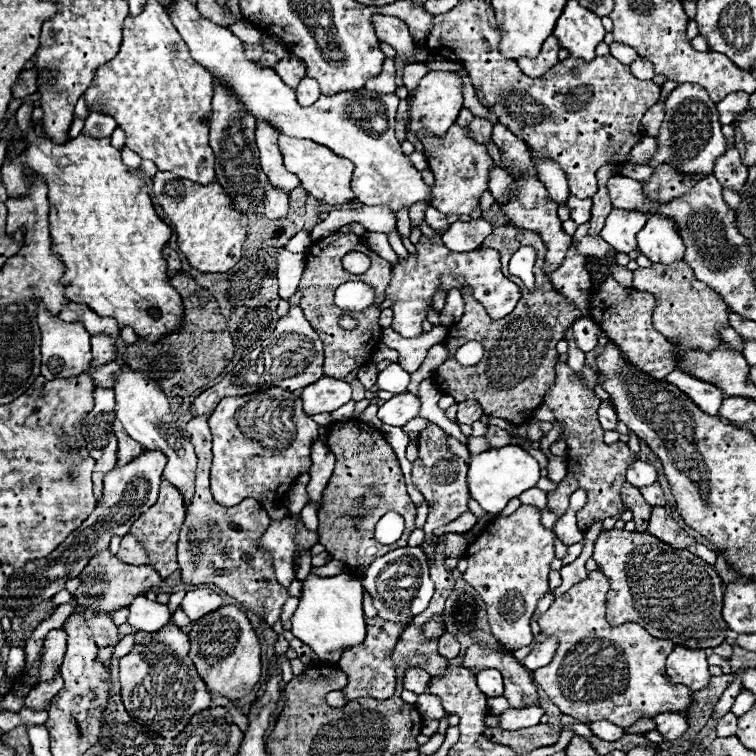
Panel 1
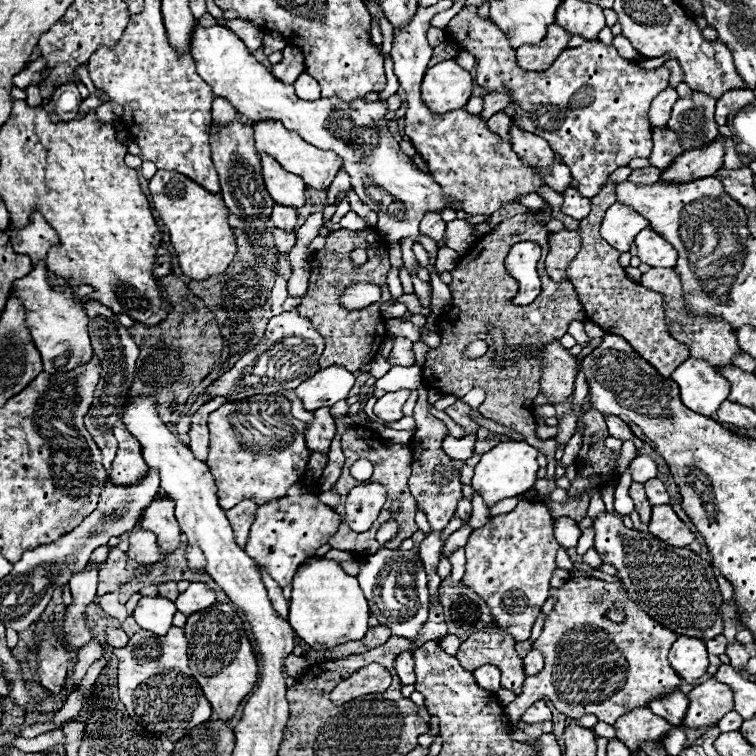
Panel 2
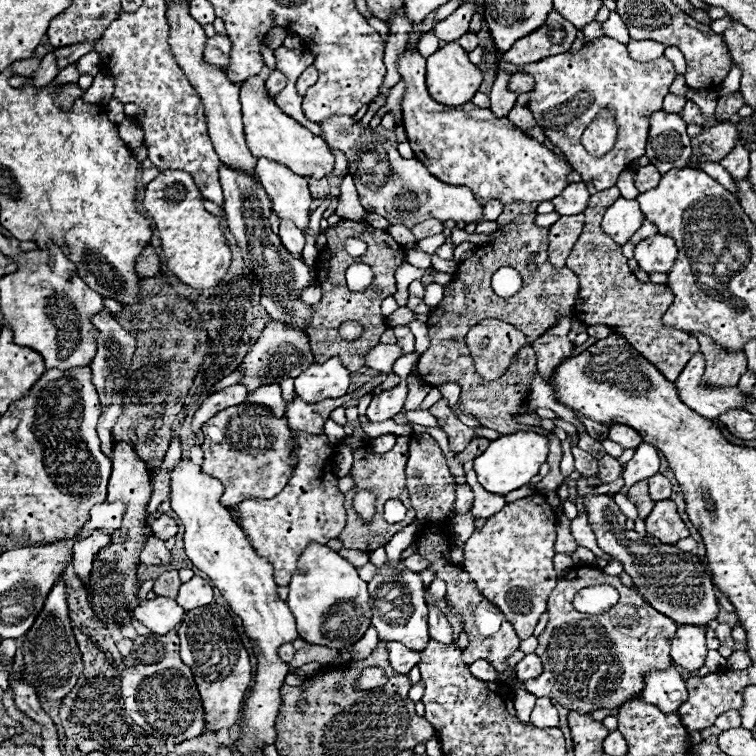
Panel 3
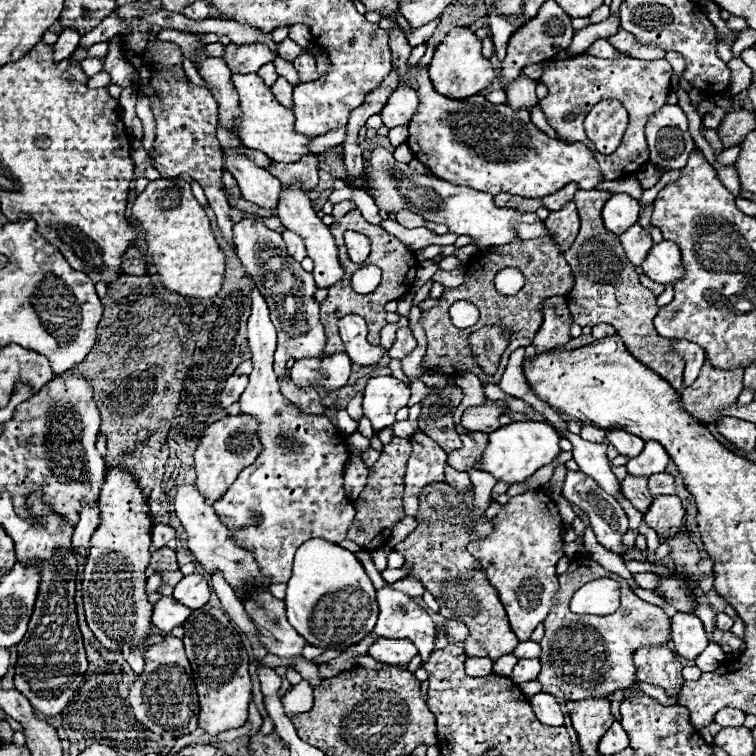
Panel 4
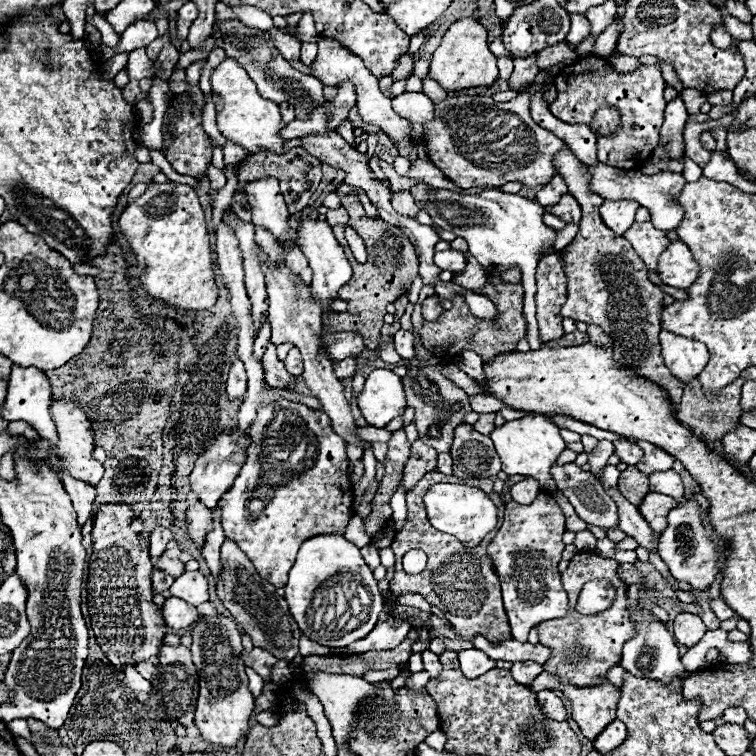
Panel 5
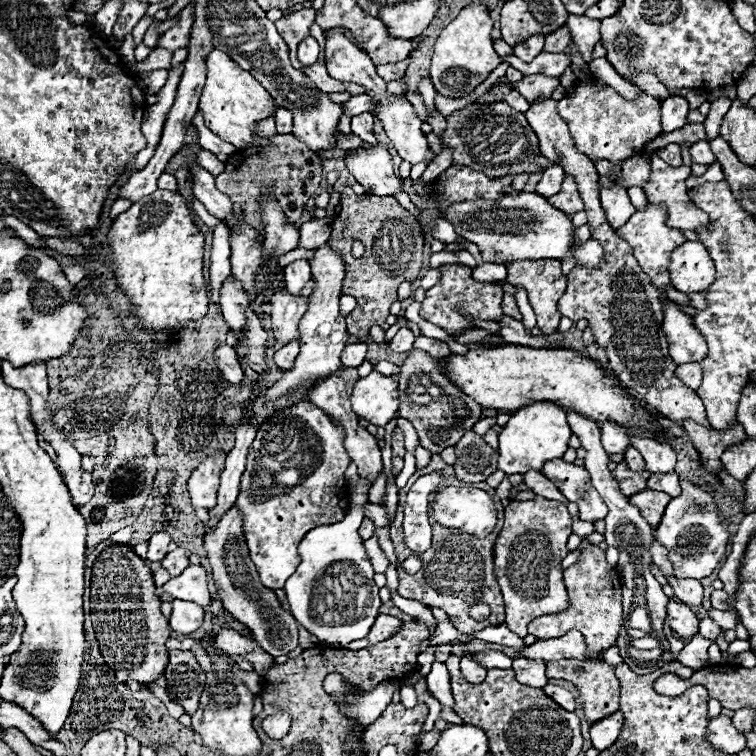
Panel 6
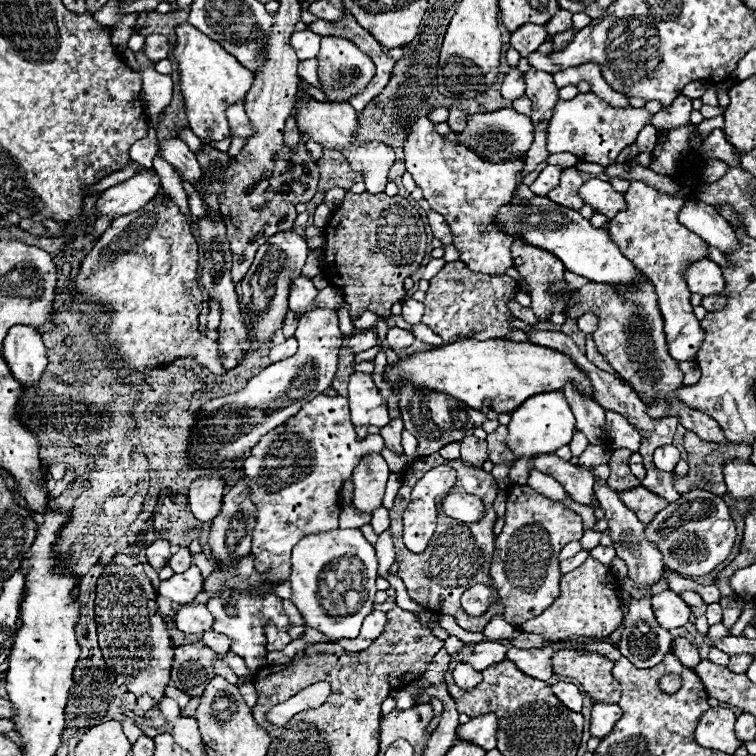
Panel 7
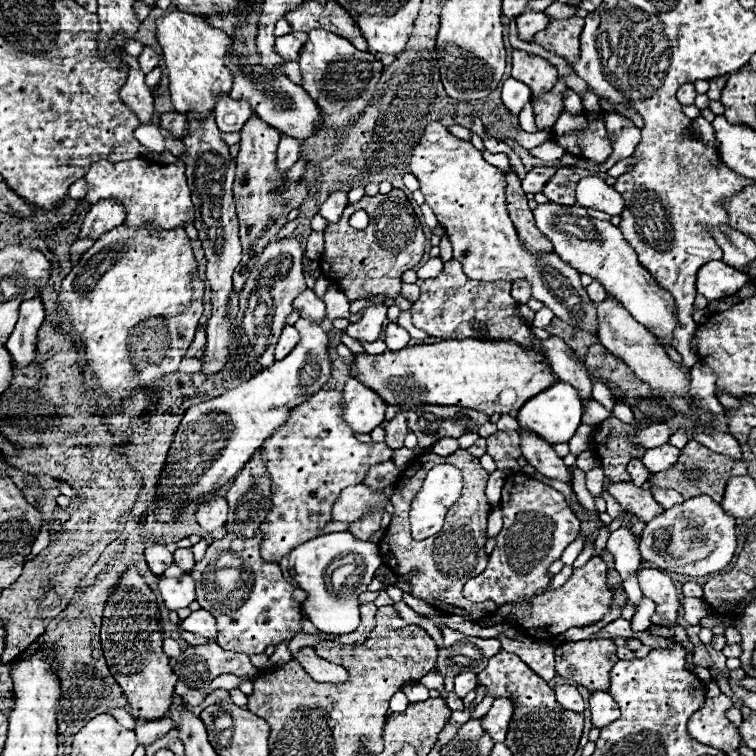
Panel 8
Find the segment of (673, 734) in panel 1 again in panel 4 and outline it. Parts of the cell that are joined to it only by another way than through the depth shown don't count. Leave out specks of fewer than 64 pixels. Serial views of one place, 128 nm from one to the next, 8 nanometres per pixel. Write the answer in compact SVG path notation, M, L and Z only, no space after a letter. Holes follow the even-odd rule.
M668 644L644 646L634 650L634 666L636 678L646 684L658 684L668 694L680 692L684 678L682 678L682 664L678 656L668 648Z

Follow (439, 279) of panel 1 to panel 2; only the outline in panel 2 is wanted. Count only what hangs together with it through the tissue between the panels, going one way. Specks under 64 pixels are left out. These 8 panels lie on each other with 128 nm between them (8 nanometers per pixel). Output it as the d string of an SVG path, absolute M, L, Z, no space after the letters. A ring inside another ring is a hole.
M392 318L386 322L386 330L390 336L394 338L408 338L412 342L416 342L420 338L420 328L412 326L410 322L404 322L400 318Z

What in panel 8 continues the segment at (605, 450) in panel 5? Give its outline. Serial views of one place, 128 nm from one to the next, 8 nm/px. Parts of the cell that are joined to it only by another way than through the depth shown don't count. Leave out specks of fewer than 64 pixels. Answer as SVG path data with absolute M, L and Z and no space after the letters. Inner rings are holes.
M656 422L656 424L652 424L652 426L648 426L648 428L632 434L630 442L638 444L642 448L654 448L654 446L658 448L658 446L664 446L670 440L670 434L672 434L672 430L670 430L668 424Z

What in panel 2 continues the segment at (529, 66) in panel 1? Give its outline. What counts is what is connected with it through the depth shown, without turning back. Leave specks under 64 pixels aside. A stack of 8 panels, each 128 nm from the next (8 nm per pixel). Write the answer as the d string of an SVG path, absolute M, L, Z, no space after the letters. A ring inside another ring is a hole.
M550 24L548 32L544 36L544 40L540 40L534 46L520 46L516 50L516 60L518 66L524 70L546 70L554 58L558 58L558 54L568 46L572 34L566 32L564 28L560 28L558 24Z

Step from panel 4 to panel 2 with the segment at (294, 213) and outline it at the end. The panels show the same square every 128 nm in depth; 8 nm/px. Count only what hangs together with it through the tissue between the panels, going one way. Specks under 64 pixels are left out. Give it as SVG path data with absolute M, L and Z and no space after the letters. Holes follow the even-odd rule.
M262 156L262 176L264 186L276 204L290 206L294 210L304 206L306 184L302 178L282 170L282 166L278 166L278 162L274 162L270 156Z

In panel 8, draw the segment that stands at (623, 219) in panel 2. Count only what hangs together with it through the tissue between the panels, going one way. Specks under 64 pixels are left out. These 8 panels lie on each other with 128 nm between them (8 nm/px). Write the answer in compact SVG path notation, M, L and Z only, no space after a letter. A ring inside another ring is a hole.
M586 176L578 182L576 202L578 206L594 208L610 216L618 216L624 210L622 196L598 176Z

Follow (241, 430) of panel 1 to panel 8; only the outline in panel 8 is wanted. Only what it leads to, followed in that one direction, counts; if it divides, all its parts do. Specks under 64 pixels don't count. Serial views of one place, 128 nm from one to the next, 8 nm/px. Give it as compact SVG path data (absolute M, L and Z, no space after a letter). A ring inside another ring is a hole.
M214 496L214 498L198 504L196 522L206 532L214 532L218 528L224 528L226 516L228 516L228 504L226 504L226 500L222 496Z

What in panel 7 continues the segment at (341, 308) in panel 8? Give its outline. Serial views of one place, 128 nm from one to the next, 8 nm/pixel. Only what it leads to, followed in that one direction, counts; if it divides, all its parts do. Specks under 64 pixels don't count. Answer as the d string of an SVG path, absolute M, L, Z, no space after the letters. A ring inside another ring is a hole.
M329 285L320 290L315 298L318 307L338 310L344 301L342 289ZM364 312L356 321L354 321L354 327L358 329L368 329L377 326L378 317L370 312Z

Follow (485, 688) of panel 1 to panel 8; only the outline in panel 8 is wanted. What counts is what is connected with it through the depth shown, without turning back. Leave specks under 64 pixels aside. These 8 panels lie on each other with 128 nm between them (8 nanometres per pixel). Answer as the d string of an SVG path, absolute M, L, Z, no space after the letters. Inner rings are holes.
M462 672L458 674L458 678L454 678L454 692L458 694L458 698L464 698L474 688L476 688L476 674Z

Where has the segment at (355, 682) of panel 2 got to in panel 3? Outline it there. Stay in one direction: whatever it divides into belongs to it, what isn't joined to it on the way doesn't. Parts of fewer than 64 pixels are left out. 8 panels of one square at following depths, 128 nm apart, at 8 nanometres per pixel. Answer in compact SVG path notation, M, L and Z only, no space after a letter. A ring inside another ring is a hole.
M366 668L362 672L362 676L358 678L358 690L372 690L378 686L384 686L386 682L386 674L382 668Z

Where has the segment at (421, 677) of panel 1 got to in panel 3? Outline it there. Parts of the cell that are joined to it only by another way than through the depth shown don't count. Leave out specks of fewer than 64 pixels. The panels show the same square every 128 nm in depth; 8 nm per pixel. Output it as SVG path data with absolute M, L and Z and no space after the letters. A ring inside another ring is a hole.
M386 642L388 648L388 658L390 658L390 666L402 674L408 674L418 662L420 662L420 652L408 650L406 646L402 646L400 642Z

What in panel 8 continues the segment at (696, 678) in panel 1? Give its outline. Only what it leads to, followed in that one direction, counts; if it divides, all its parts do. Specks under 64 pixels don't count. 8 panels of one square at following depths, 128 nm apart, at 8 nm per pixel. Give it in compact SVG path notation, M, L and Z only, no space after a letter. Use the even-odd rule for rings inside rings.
M640 562L638 568L638 584L644 592L644 596L652 598L656 602L656 612L664 614L666 620L676 620L678 618L678 596L674 582L666 576L666 572L656 570L656 568L646 568L646 562Z

